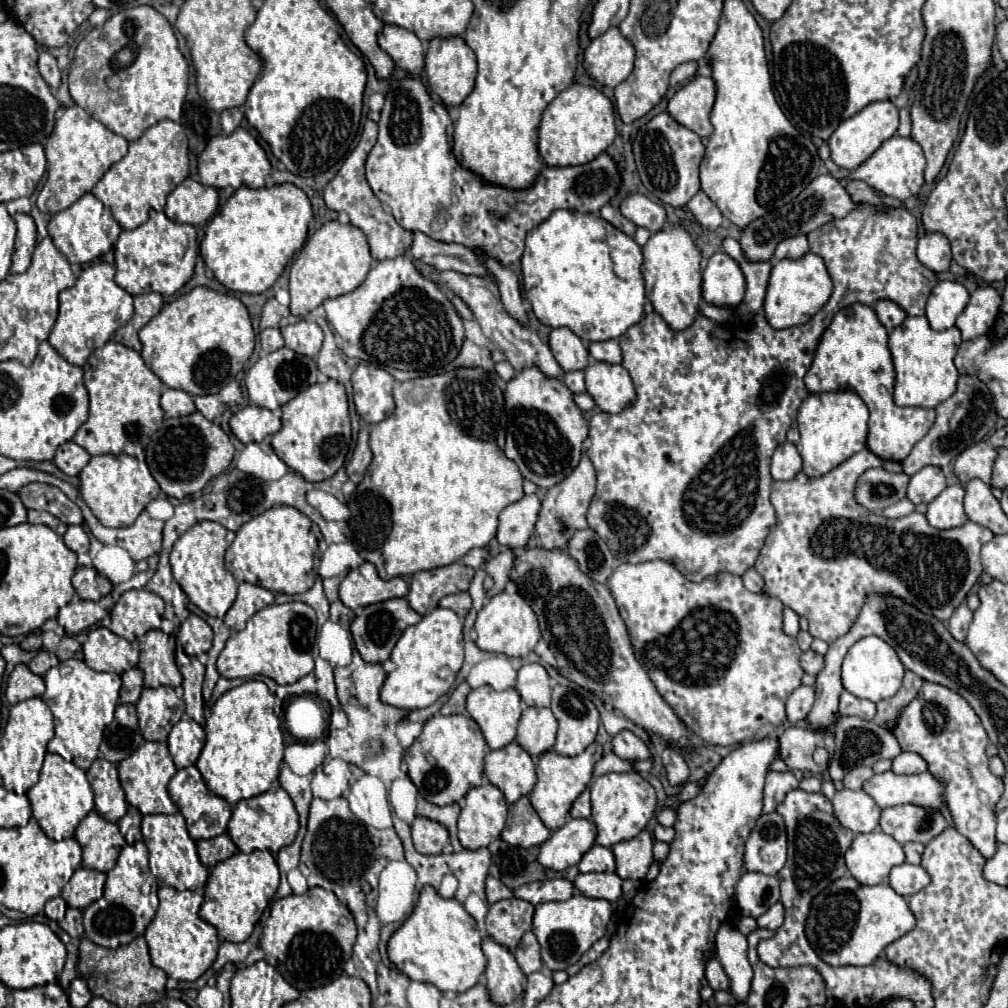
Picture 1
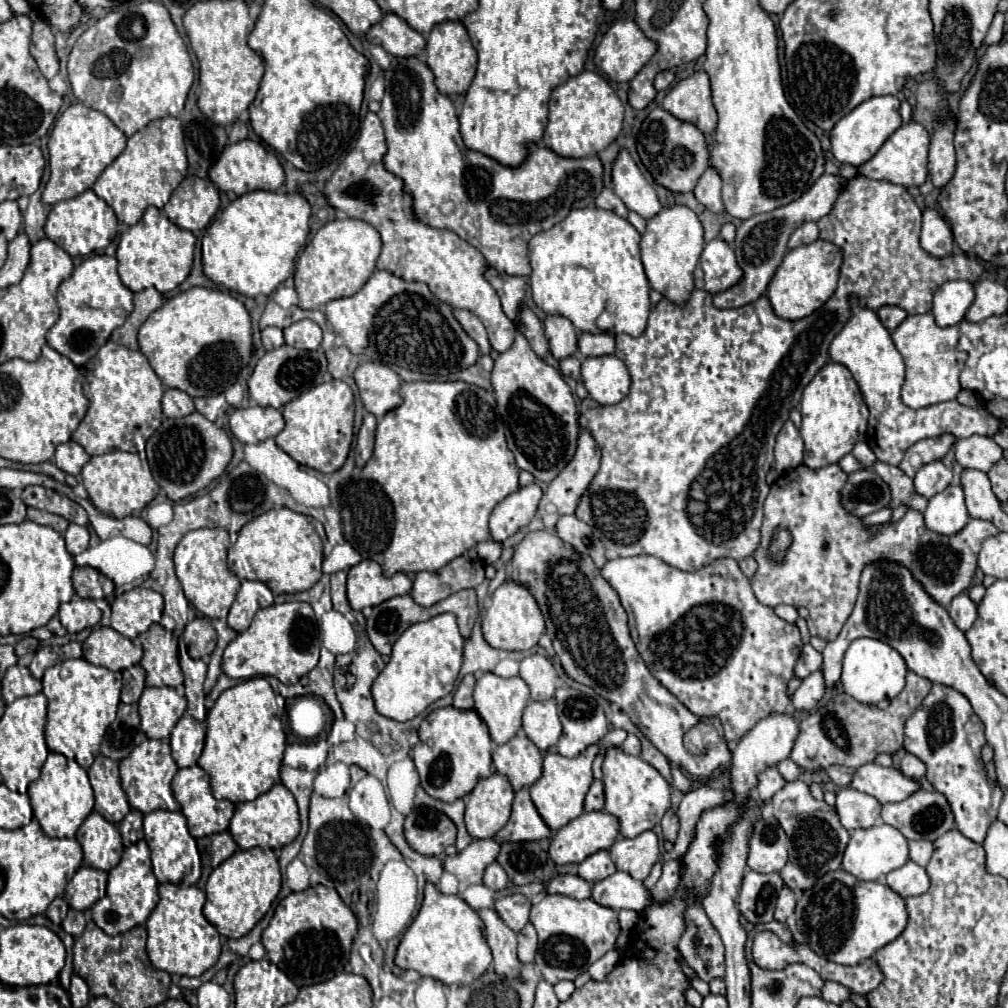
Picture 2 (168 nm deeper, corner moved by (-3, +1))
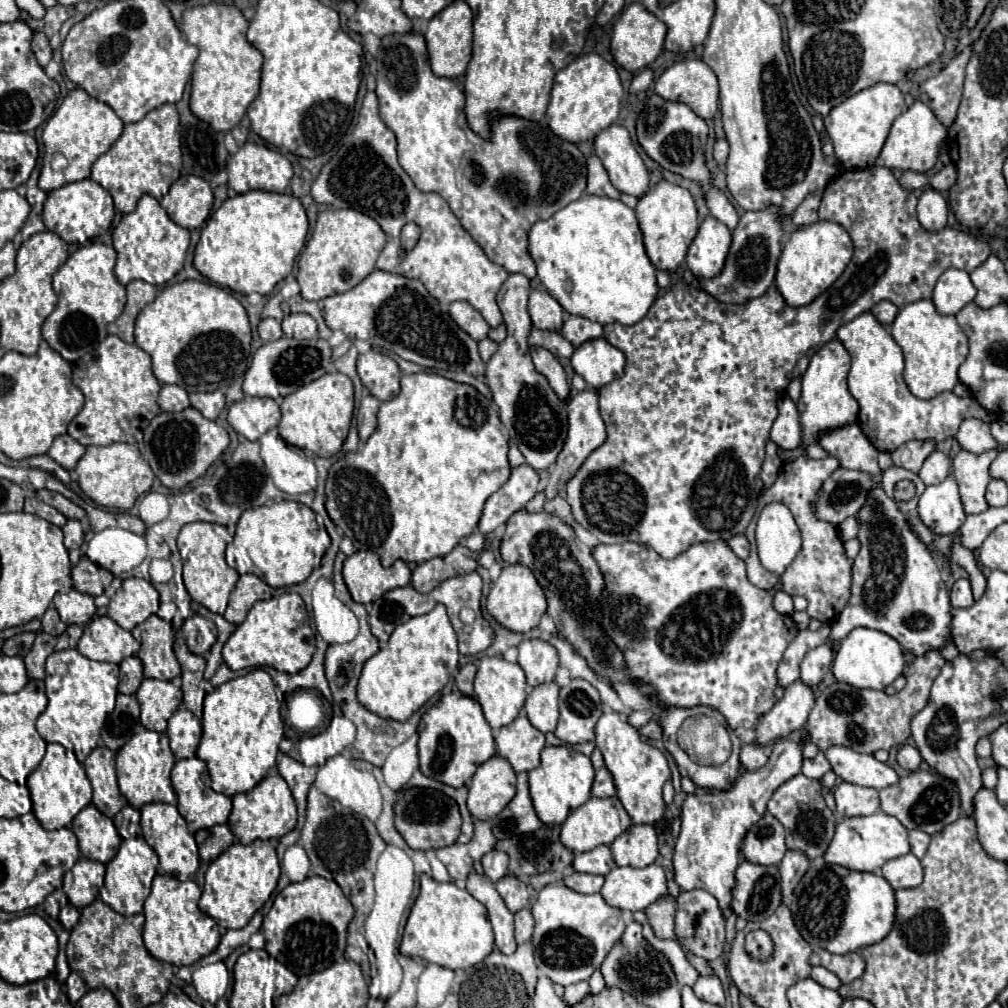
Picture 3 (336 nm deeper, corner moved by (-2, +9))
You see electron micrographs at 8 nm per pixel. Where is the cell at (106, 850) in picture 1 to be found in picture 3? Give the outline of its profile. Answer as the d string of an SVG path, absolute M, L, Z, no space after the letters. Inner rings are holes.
M93 804L83 808L73 818L71 830L79 840L81 854L103 864L107 864L117 854L117 848L121 844L121 836L117 834L113 820L101 814Z

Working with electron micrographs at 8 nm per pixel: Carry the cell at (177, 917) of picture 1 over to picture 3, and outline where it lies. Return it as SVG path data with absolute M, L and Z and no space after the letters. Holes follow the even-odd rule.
M157 874L153 878L151 894L145 900L145 930L143 940L153 958L175 966L189 966L211 954L219 944L219 926L213 918L205 916L197 902L201 888L193 882L179 882L173 876Z

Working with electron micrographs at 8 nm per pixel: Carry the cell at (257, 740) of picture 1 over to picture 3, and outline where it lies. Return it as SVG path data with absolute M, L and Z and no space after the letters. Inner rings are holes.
M251 670L233 678L211 694L203 704L203 738L197 748L211 776L211 788L225 796L251 792L275 766L279 742L283 738L283 720L275 696L275 684L265 670Z

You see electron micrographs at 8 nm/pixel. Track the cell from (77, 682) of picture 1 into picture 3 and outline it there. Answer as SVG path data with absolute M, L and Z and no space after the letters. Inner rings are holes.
M77 650L53 652L47 658L47 704L37 718L37 732L45 742L57 742L59 734L65 734L73 746L79 762L85 762L89 752L99 744L99 732L105 718L115 708L118 695L119 665L111 662L95 662L81 656Z

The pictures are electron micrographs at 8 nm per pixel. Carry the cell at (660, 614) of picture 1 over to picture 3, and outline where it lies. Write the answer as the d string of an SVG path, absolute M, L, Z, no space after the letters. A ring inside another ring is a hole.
M715 540L715 542L701 542L701 544L695 544L691 546L687 552L679 554L677 558L673 560L665 560L661 558L653 548L647 548L645 544L637 544L637 542L623 542L623 544L599 544L595 550L593 550L593 558L597 560L603 576L605 576L605 590L601 594L601 606L605 610L611 610L611 616L617 618L617 622L629 622L633 626L637 626L637 632L633 638L613 638L615 644L623 650L625 654L625 662L627 662L627 672L631 678L637 678L641 682L647 682L641 692L643 694L649 694L649 692L655 692L657 694L657 700L661 706L685 706L685 708L693 708L693 706L711 706L715 710L719 710L727 724L735 730L737 726L743 726L743 728L755 728L755 724L759 722L759 718L771 710L771 706L777 702L775 700L775 688L777 688L777 664L781 662L781 656L785 652L785 648L789 646L789 642L793 640L793 634L789 630L789 618L779 614L771 600L773 600L773 590L761 590L757 586L753 586L747 578L747 572L745 572L745 562L741 558L737 558L733 554L733 550L727 546L725 540ZM609 596L619 596L613 604L613 608L609 606Z

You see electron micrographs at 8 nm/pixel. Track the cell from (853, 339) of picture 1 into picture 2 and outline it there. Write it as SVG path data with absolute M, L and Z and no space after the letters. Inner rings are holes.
M854 308L852 318L846 322L842 332L830 344L830 360L844 364L852 372L862 392L864 404L870 410L866 444L872 448L872 452L880 462L898 466L900 460L904 458L904 452L912 444L924 438L934 438L942 434L952 434L956 440L970 438L974 434L994 436L1002 426L1002 422L998 418L994 420L994 416L990 416L986 408L962 406L956 400L918 410L908 408L900 400L900 388L905 379L905 362L902 356L898 356L898 350L890 340L890 332L882 326L876 312L868 308ZM994 422L996 422L996 432L994 432Z

